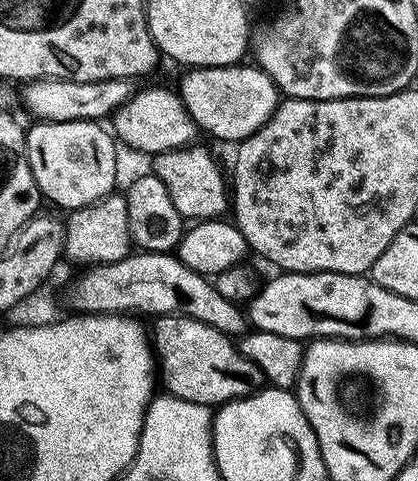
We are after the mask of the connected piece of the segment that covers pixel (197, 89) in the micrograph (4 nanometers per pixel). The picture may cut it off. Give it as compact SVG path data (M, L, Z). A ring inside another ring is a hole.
M256 65L235 67L198 67L179 86L179 94L187 113L195 120L198 128L225 143L239 145L250 139L276 113L283 102L281 90L267 77L267 73Z

